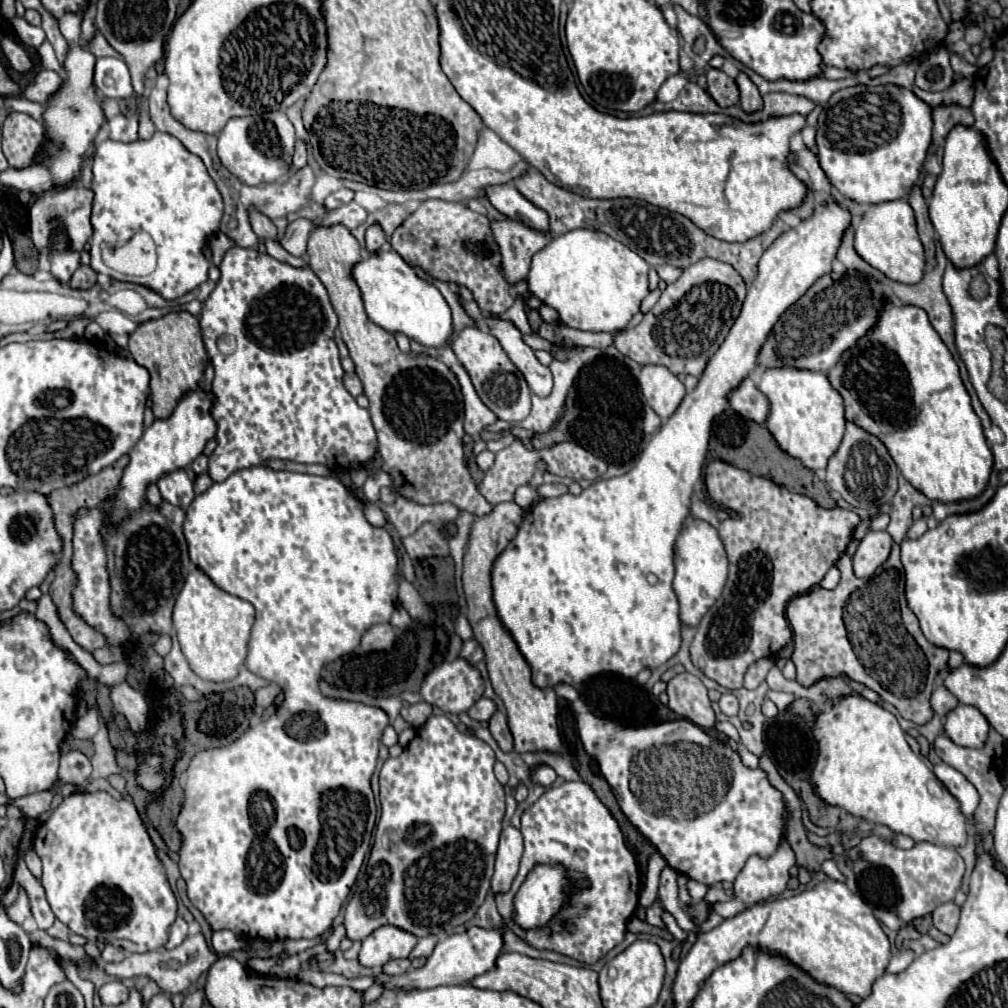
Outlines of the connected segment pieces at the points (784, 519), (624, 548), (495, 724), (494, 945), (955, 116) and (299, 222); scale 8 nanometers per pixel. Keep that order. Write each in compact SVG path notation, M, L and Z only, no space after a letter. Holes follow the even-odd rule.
M710 462L706 466L706 490L714 502L724 502L726 508L734 514L730 520L718 526L720 538L726 544L728 560L730 560L730 574L726 588L718 602L706 612L702 618L696 636L690 646L692 662L700 668L708 678L716 680L720 686L728 690L742 688L744 674L760 658L774 656L780 648L784 648L792 640L792 630L788 620L784 618L786 606L794 596L806 594L814 588L830 566L846 550L848 542L852 540L854 526L860 522L858 514L842 510L842 508L820 508L814 500L802 494L794 494L768 478L754 476L746 470L740 470L726 462Z
M828 204L828 206L822 206L818 210L814 210L814 214L800 222L798 228L792 228L788 232L784 232L766 252L764 256L760 258L760 264L758 264L758 276L756 276L756 282L748 288L748 296L744 300L744 308L740 312L740 316L736 318L734 326L730 328L726 340L722 342L722 346L718 348L718 352L710 358L710 362L706 364L706 370L702 372L700 376L700 382L698 386L694 388L694 392L686 394L682 404L678 406L678 410L660 426L660 430L654 434L654 438L650 440L650 444L640 452L638 458L636 458L632 469L628 474L618 476L616 478L608 478L608 480L596 480L592 482L582 494L574 496L574 494L564 494L564 496L558 496L558 498L546 498L544 502L538 502L536 506L532 506L530 510L526 510L524 514L524 520L518 528L518 534L516 538L506 546L506 550L498 556L498 560L494 562L494 568L492 568L492 588L494 588L494 604L496 604L496 610L498 610L498 616L502 620L502 624L510 630L512 638L516 640L520 652L524 654L524 658L528 660L528 664L532 666L532 678L534 678L534 684L544 688L544 686L556 686L558 682L566 682L566 684L582 684L584 680L588 680L590 676L594 674L600 674L600 672L616 672L616 674L622 674L626 678L634 678L640 670L644 668L658 668L662 666L666 660L670 660L676 652L678 652L678 646L680 646L680 618L678 618L678 600L674 596L674 590L672 590L672 578L674 578L674 540L678 536L678 532L682 530L684 526L684 520L686 516L690 514L690 496L692 496L692 488L694 488L694 482L700 478L702 474L702 468L704 468L704 458L706 458L706 452L708 452L708 440L710 440L710 432L712 432L712 422L718 414L722 414L726 408L728 408L728 394L732 390L736 390L740 386L740 382L756 370L758 366L758 350L762 348L762 342L766 342L770 330L774 328L774 322L778 322L778 318L824 274L830 272L830 264L836 256L836 250L840 246L840 240L842 240L842 234L844 230L850 226L850 212L844 210L840 204ZM648 574L654 574L658 580L654 584L648 582Z
M496 712L490 720L490 732L494 736L494 740L498 742L498 746L504 750L504 752L512 752L514 750L514 742L512 742L512 734L510 734L510 728L508 728L508 720L506 720L506 714L504 712Z
M472 926L462 934L448 934L442 936L440 942L436 944L434 952L428 956L428 962L418 968L418 970L408 970L402 976L386 976L386 974L376 974L376 980L382 982L386 988L436 988L442 984L468 984L476 976L494 970L498 956L502 954L504 940L502 940L504 928L478 928Z
M942 106L942 108L934 108L934 138L932 138L932 148L942 146L946 134L956 126L956 124L964 124L964 126L972 126L974 124L974 116L970 110L960 108L960 106Z
M296 218L294 222L290 222L286 236L280 240L280 246L294 256L306 256L306 242L310 238L310 230L314 230L312 220Z

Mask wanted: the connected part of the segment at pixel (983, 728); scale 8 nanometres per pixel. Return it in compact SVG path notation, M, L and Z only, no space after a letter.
M960 704L944 718L944 732L958 746L982 748L986 744L988 730L988 720L974 706Z

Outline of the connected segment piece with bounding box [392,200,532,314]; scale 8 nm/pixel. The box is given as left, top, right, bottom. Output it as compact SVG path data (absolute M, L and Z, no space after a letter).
M426 200L420 208L394 232L392 248L420 272L444 280L458 282L460 278L482 278L482 310L502 314L516 298L530 298L528 282L510 284L502 278L502 256L490 230L486 214L470 210L464 202Z

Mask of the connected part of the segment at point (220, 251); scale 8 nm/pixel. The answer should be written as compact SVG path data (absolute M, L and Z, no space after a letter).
M218 232L218 234L212 238L210 248L212 248L212 254L214 254L214 260L212 260L212 262L214 262L216 266L220 266L222 258L224 258L224 254L226 254L226 250L228 250L230 246L236 246L236 244L230 242L230 238L226 238L226 234L222 234L222 232Z

